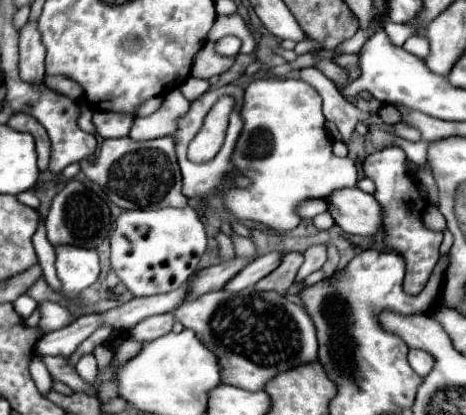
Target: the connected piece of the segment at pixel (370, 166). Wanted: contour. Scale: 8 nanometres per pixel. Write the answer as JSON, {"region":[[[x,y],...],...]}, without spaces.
{"region":[[[387,146],[379,152],[369,154],[363,162],[363,172],[377,186],[375,198],[381,202],[385,214],[385,236],[387,236],[385,242],[405,258],[407,274],[405,274],[403,288],[407,294],[417,294],[425,286],[433,266],[439,260],[439,246],[443,234],[433,232],[423,224],[422,211],[427,206],[427,202],[417,189],[414,178],[409,174],[405,152],[399,146]]]}

